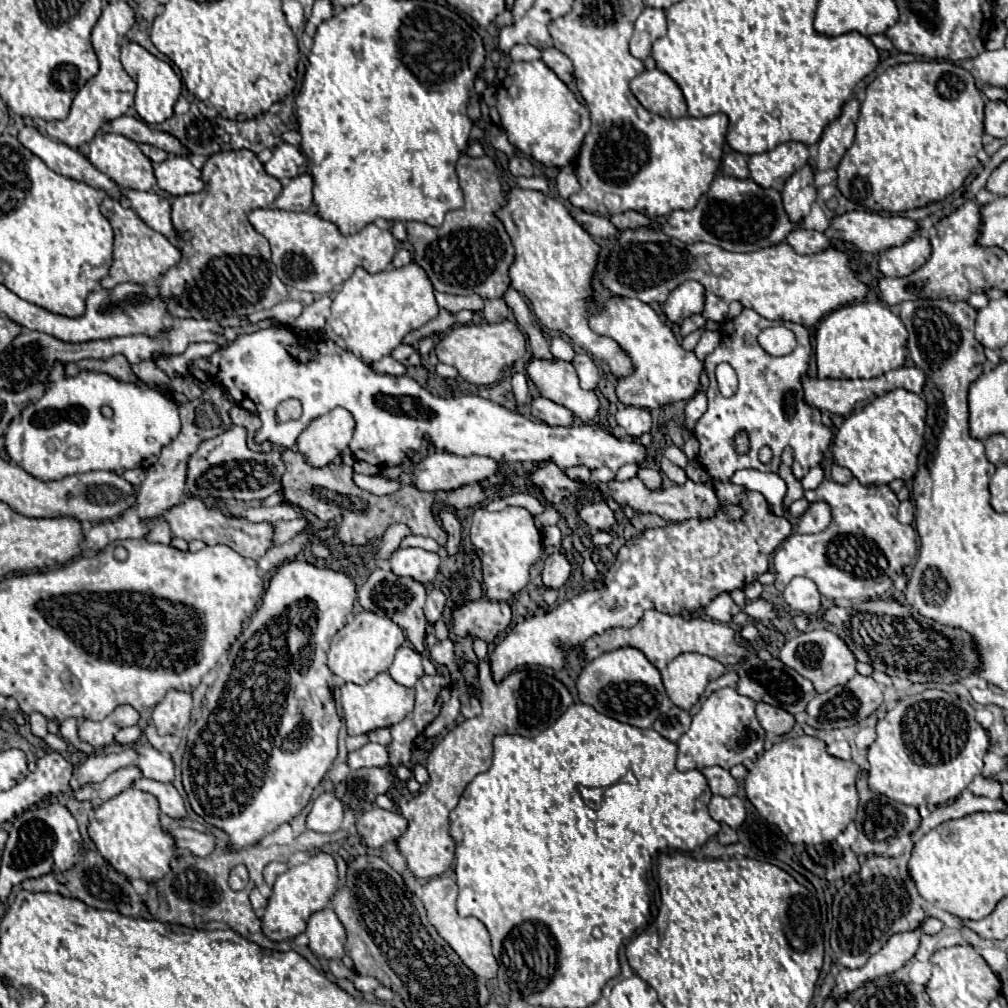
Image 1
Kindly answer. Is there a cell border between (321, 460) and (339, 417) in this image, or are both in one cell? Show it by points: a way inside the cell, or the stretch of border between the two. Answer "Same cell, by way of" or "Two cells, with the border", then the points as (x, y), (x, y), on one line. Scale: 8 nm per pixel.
Same cell, by way of (327, 437)

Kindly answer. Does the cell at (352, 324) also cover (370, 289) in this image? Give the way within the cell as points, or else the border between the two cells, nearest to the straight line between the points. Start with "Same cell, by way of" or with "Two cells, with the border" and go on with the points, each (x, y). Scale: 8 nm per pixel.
Same cell, by way of (377, 320)

